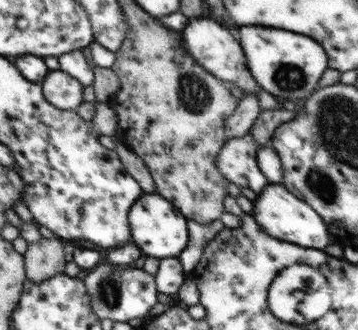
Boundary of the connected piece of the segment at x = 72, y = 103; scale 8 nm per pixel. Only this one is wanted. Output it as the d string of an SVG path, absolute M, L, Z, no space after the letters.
M62 70L49 71L43 85L43 94L61 110L77 110L83 102L83 84Z

